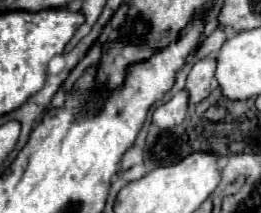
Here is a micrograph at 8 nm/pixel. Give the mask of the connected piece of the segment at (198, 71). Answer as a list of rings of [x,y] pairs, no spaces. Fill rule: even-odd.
[[[201,59],[193,65],[189,77],[187,77],[187,91],[189,91],[189,99],[193,103],[203,101],[213,87],[213,79],[215,79],[215,59]]]

